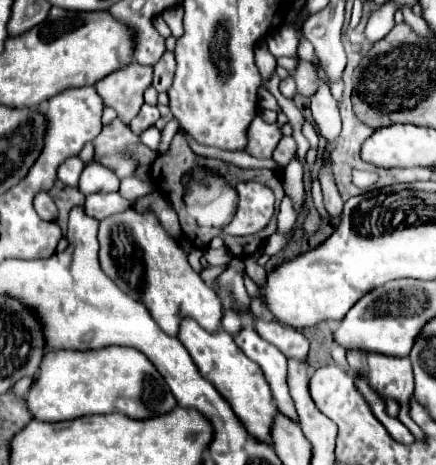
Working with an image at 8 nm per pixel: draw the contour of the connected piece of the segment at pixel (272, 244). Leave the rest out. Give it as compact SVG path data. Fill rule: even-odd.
M284 233L284 235L272 235L272 237L268 237L268 239L266 239L266 243L264 243L264 253L266 253L268 257L276 255L276 253L280 251L280 247L282 247L282 241L286 241L286 235L288 235L288 233Z

